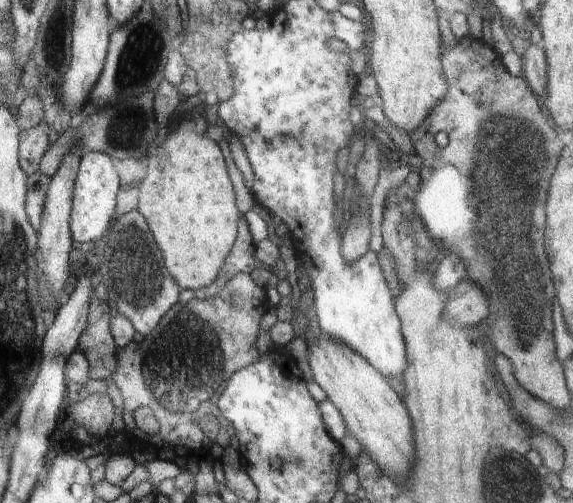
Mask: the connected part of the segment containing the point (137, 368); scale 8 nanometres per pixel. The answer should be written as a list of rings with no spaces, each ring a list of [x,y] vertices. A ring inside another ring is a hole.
[[[239,273],[224,286],[223,292],[209,300],[194,298],[188,303],[178,302],[172,306],[162,319],[159,319],[156,329],[145,336],[142,343],[128,344],[123,350],[116,353],[116,371],[110,379],[115,382],[123,396],[123,422],[125,429],[133,435],[147,439],[153,445],[175,445],[183,443],[189,445],[197,455],[211,453],[213,445],[221,445],[221,450],[228,446],[231,436],[234,435],[233,425],[220,413],[218,400],[221,391],[226,389],[229,379],[242,368],[257,363],[260,359],[256,348],[257,336],[260,328],[260,319],[269,310],[268,299],[264,288],[253,282],[249,274]],[[223,355],[231,355],[235,359],[235,371],[229,373],[227,359]],[[139,407],[148,407],[157,420],[159,431],[149,431],[151,421],[134,421],[135,411]]]

